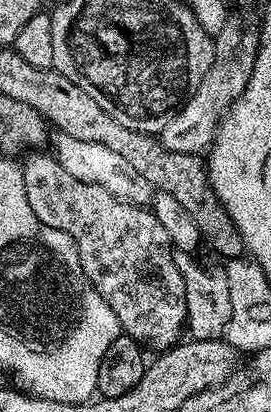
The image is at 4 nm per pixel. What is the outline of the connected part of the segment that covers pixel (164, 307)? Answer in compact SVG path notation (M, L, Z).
M43 153L28 154L24 158L28 159L21 163L25 197L29 201L29 209L37 213L37 221L53 229L61 229L75 242L75 251L79 254L87 282L97 289L97 293L101 293L101 297L105 297L105 301L109 301L109 309L117 313L117 321L126 334L134 337L144 348L156 347L159 353L175 346L184 338L187 326L185 281L175 264L176 252L169 233L165 233L165 225L161 225L161 221L157 221L147 207L134 207L121 201L96 183L77 181L77 177L61 169L54 154L39 154Z

